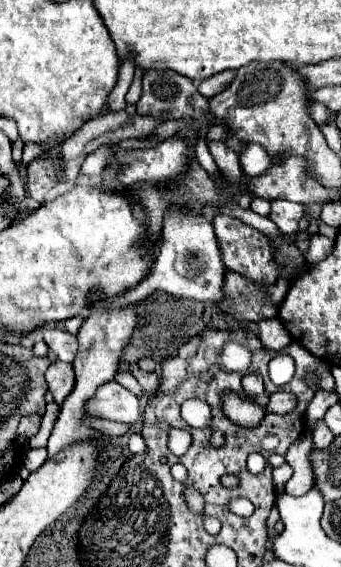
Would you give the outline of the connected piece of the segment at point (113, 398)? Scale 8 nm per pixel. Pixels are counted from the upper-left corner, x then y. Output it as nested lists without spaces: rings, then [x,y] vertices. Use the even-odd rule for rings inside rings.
[[[117,382],[103,384],[95,398],[91,398],[91,404],[87,404],[91,412],[105,420],[115,422],[129,422],[135,424],[141,420],[141,408],[139,408],[139,396],[135,396],[131,390]]]

